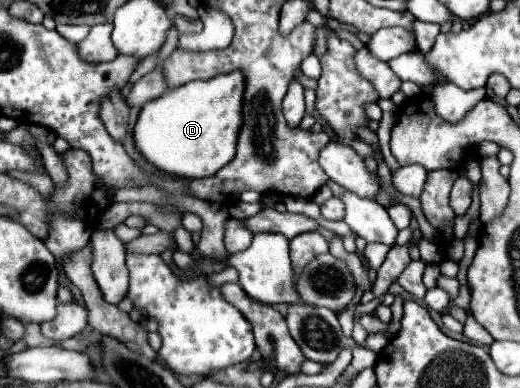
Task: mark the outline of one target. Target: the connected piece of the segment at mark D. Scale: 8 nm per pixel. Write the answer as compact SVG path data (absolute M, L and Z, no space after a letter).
M237 70L203 82L187 82L147 102L133 130L139 152L155 168L177 178L213 176L237 152L237 138L243 126L243 82L245 78Z

